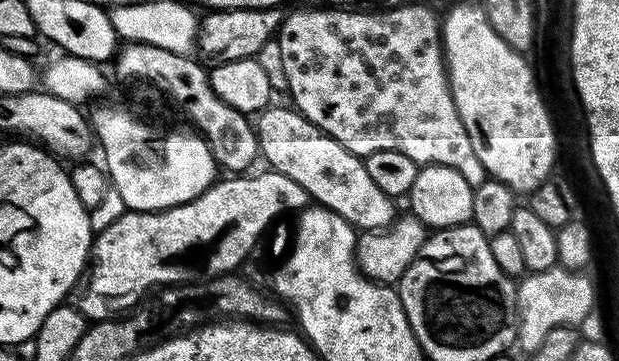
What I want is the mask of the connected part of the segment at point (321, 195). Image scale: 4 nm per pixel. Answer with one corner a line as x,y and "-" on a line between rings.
272,105
264,109
258,115
257,133
259,135
259,153
262,161
267,161
266,165
279,174
289,176
289,180
297,180
301,184
306,197
314,200
320,207
332,210
337,216
341,216
355,230
359,232
374,232
376,230
386,230
397,217
395,211
396,203
386,194
377,188
377,184
369,177
367,163
359,155
346,150
341,143
333,140
328,134
324,134
308,118
304,118
298,110
283,106

